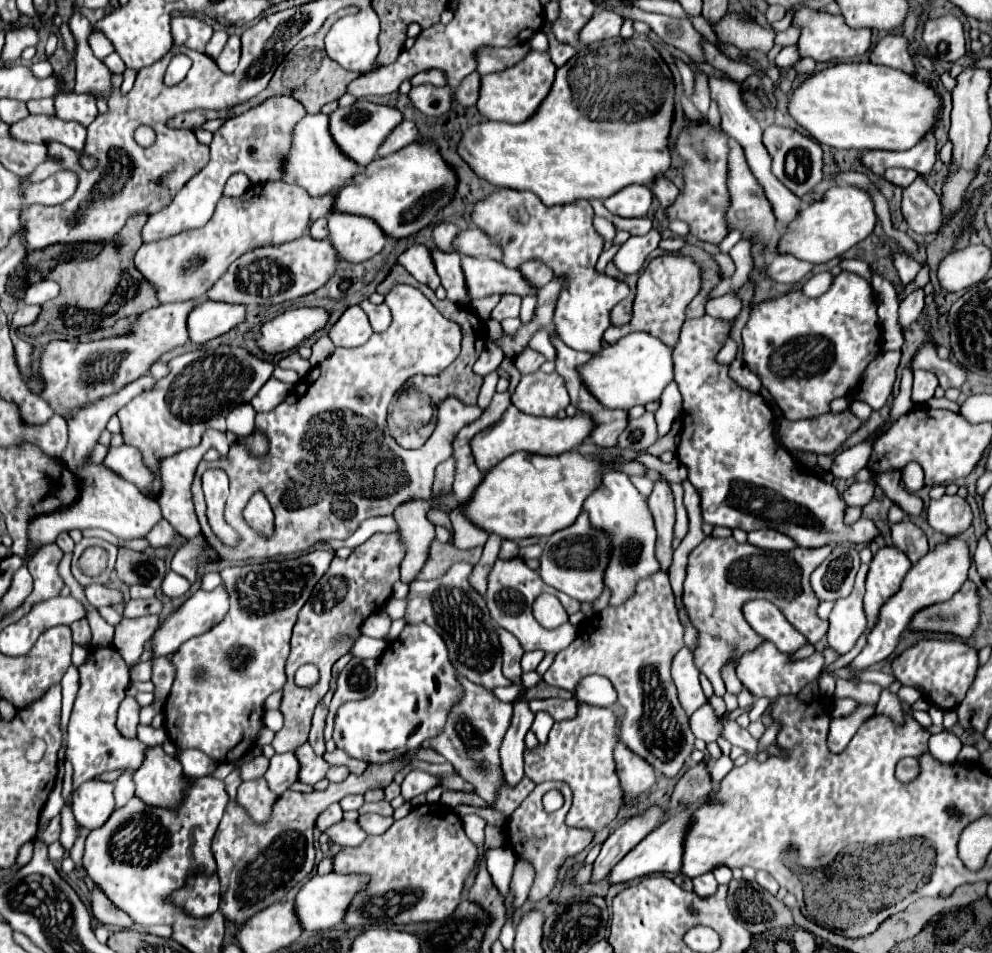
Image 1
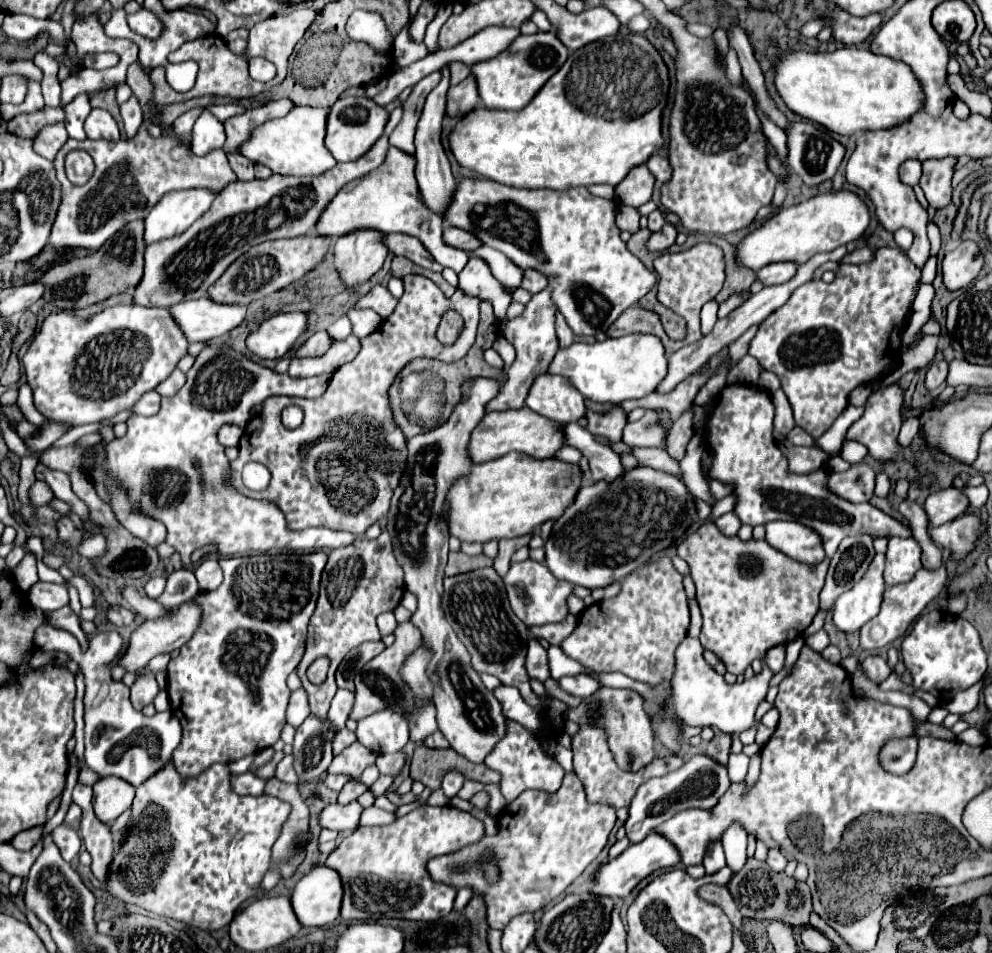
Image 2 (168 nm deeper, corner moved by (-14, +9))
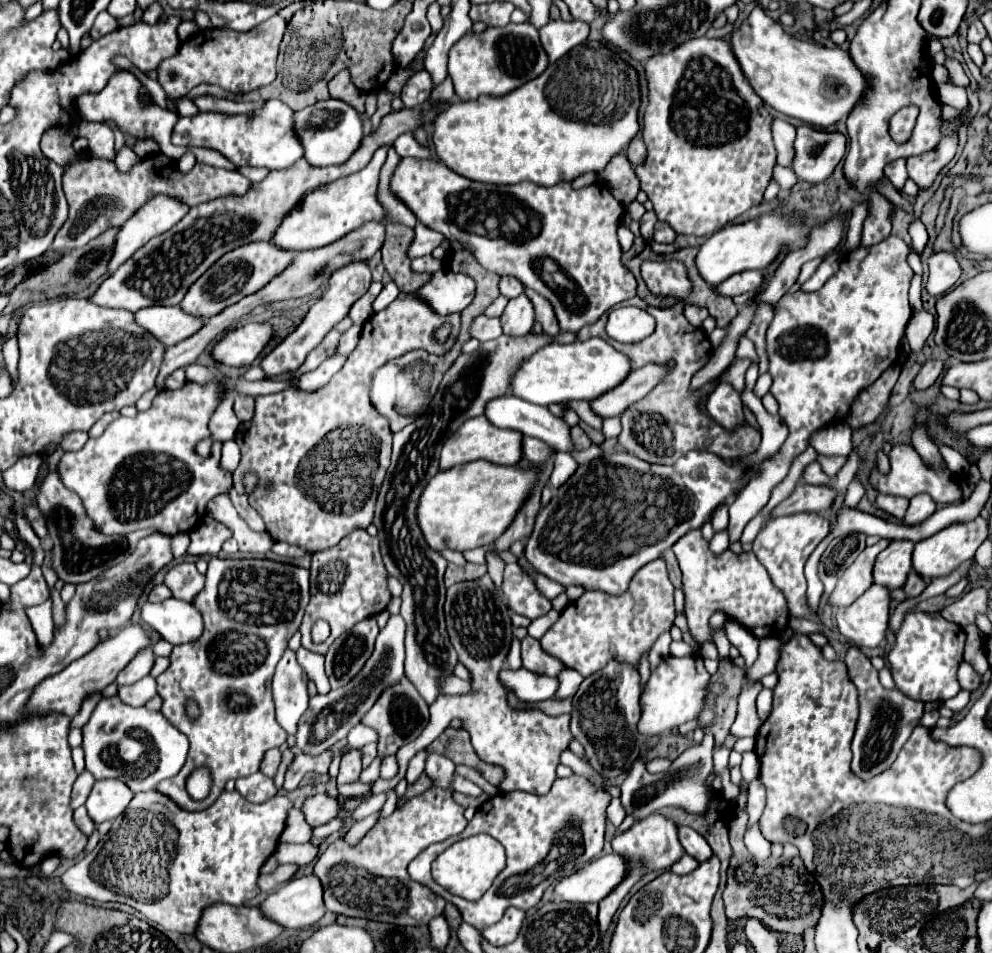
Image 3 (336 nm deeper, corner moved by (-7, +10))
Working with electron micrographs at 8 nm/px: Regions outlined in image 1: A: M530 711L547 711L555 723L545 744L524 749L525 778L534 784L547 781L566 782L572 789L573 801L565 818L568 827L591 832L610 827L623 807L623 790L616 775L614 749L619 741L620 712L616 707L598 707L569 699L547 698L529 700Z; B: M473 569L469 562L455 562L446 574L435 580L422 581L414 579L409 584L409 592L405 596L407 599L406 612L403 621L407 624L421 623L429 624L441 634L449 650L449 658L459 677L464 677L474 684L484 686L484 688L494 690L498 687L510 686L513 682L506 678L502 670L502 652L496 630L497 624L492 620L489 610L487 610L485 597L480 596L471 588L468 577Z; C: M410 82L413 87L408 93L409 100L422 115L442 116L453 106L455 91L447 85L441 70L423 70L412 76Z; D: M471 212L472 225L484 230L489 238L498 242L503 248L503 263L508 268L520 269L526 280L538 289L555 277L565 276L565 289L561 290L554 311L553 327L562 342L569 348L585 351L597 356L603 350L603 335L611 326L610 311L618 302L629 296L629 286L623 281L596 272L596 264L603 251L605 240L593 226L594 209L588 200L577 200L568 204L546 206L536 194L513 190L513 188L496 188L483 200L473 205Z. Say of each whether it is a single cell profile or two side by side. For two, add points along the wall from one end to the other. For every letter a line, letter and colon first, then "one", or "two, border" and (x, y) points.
A: two, border (577, 701), (576, 710), (572, 717), (555, 721)
B: one
C: two, border (446, 85), (421, 83), (413, 87)
D: two, border (519, 268), (527, 259), (536, 257), (547, 263), (555, 276)

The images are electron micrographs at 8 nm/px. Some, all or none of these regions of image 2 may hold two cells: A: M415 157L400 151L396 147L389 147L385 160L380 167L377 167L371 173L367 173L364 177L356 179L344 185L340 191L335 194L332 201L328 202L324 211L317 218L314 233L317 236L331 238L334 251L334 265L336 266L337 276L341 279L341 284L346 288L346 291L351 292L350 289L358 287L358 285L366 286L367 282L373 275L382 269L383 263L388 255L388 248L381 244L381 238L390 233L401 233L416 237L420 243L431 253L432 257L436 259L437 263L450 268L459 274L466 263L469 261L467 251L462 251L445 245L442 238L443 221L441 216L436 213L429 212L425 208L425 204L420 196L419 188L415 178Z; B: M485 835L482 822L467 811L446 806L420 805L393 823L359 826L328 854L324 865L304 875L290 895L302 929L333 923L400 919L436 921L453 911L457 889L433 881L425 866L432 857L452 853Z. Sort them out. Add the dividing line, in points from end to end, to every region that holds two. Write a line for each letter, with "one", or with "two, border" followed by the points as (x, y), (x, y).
A: two, border (385, 235), (382, 232), (367, 228), (339, 236), (332, 241)
B: two, border (324, 865), (331, 868), (339, 877), (342, 890), (338, 911), (340, 920)

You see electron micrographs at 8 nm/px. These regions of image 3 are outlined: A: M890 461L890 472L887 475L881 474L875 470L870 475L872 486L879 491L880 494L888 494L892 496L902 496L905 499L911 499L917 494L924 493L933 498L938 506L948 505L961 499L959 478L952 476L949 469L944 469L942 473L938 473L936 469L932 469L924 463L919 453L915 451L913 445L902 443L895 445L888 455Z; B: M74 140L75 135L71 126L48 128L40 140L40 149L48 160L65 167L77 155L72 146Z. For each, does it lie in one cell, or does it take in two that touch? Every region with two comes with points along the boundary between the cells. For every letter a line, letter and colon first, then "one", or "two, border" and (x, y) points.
A: one
B: one

